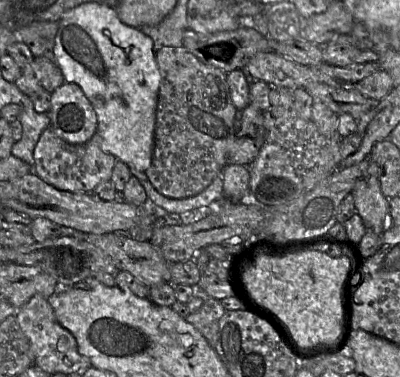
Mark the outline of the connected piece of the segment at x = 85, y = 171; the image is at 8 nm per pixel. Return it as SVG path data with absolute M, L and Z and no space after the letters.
M46 128L34 149L33 172L46 183L73 193L92 193L102 182L111 179L118 159L102 149L102 139L96 132L83 144L71 144L60 138L53 128Z

